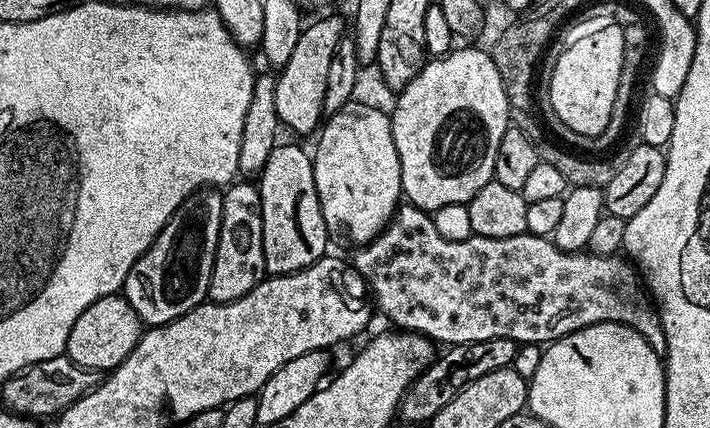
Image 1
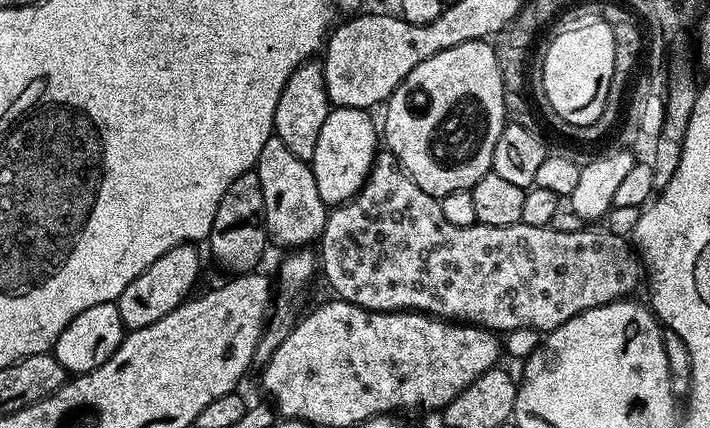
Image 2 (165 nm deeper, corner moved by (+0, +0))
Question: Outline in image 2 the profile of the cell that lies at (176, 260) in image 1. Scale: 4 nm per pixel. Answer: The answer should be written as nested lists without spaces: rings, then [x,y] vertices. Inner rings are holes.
[[[191,243],[179,244],[176,248],[166,250],[166,254],[158,258],[158,262],[154,262],[145,272],[138,274],[134,282],[130,282],[126,290],[122,290],[118,303],[125,329],[150,326],[158,322],[158,318],[173,312],[177,306],[193,295],[192,287],[200,276],[200,252],[196,248],[199,247]]]

